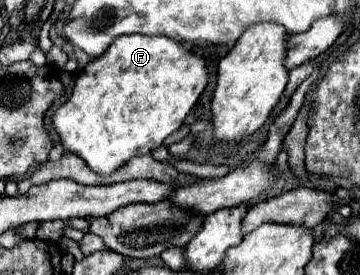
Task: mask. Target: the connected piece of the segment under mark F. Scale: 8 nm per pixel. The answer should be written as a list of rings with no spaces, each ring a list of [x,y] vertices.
[[[124,35],[78,73],[72,95],[52,113],[52,127],[64,151],[82,157],[94,173],[110,175],[128,163],[128,159],[158,149],[168,135],[178,131],[206,83],[208,71],[204,59],[184,51],[180,43],[166,36]]]

